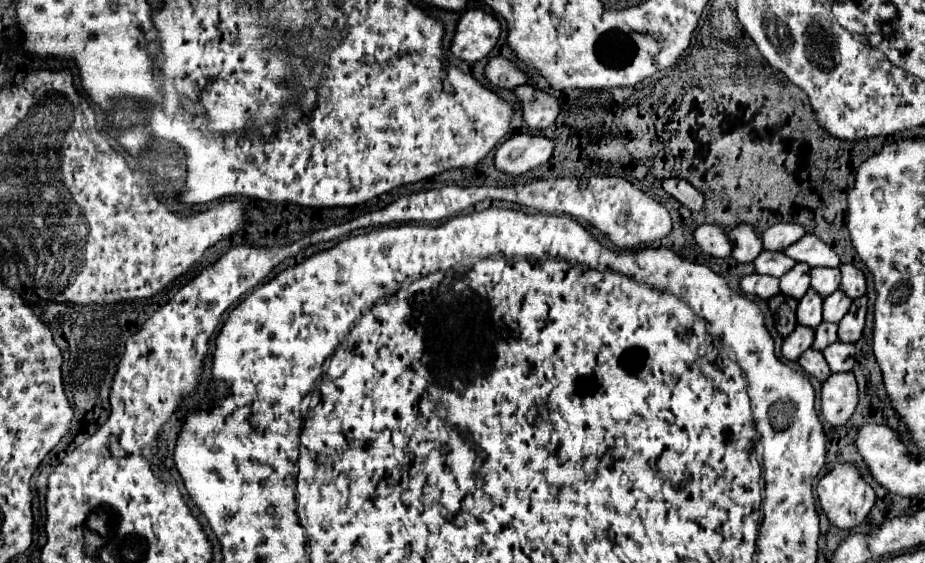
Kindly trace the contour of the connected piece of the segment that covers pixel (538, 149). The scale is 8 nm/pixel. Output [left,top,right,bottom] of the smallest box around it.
[494,134,552,176]

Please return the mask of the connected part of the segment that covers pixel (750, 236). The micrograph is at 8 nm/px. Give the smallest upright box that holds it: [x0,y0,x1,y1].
[728,224,762,262]

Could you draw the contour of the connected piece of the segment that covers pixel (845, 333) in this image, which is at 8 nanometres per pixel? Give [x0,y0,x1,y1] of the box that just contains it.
[838,296,868,344]

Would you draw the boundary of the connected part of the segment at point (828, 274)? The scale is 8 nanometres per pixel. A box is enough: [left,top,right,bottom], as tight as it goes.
[810,268,840,298]

